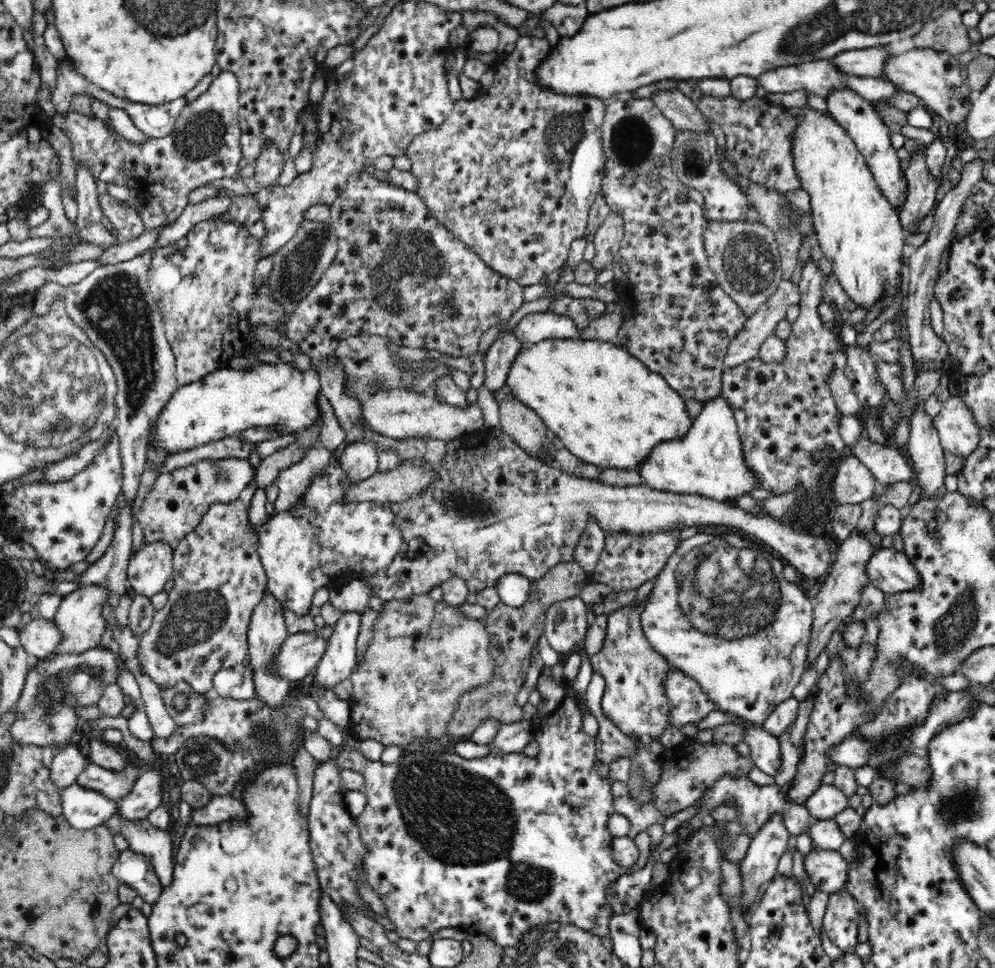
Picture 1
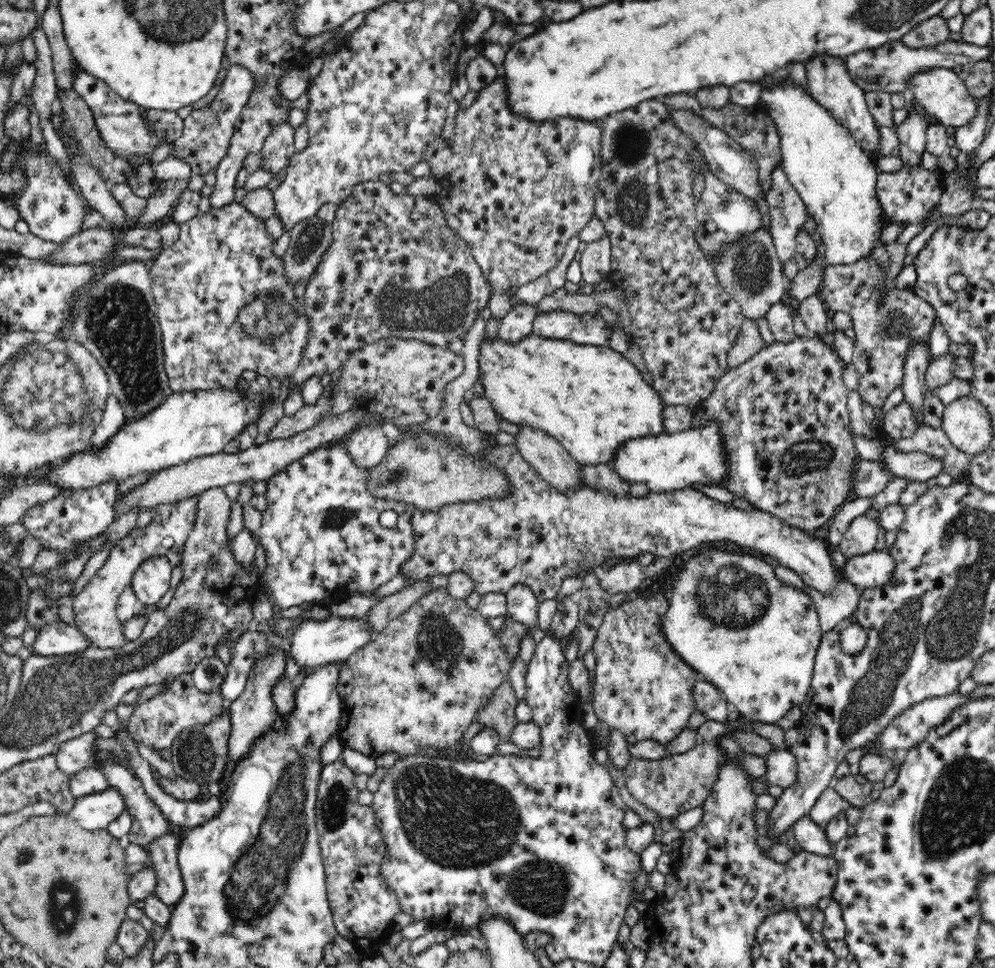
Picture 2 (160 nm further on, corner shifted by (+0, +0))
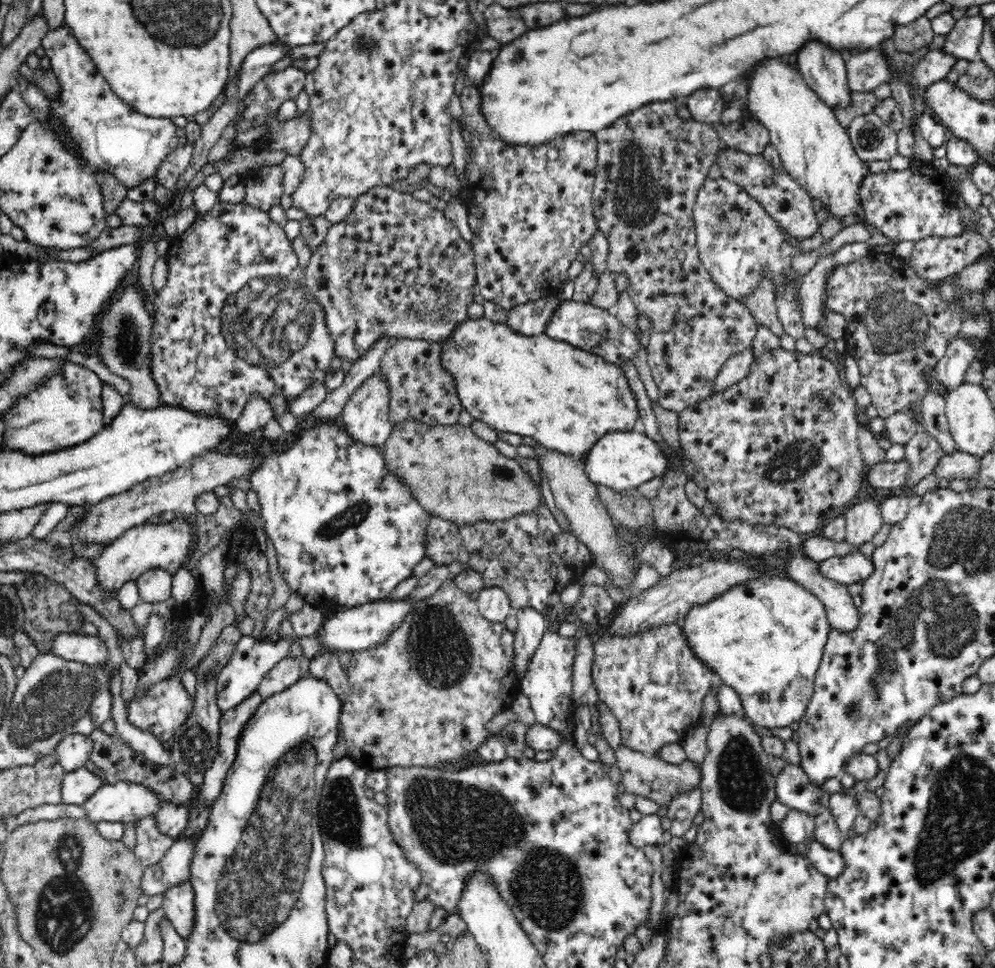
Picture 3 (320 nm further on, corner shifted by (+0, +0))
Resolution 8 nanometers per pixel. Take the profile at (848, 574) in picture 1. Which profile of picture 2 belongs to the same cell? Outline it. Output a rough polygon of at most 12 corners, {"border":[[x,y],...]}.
{"border":[[871,513],[858,516],[841,537],[847,559],[874,551],[880,526]]}

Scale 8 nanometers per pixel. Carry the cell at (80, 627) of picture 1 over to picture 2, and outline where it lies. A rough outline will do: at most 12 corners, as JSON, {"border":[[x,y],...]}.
{"border":[[197,498],[158,504],[145,528],[111,549],[69,599],[74,626],[100,648],[122,648],[117,603],[142,562],[180,565]]}

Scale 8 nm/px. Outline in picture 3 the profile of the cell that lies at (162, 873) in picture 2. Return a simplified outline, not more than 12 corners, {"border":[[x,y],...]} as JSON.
{"border":[[190,881],[166,890],[161,907],[178,935],[194,929]]}

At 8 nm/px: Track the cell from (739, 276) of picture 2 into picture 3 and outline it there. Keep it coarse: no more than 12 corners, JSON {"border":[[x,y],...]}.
{"border":[[764,272],[745,305],[772,334],[783,334],[775,286]]}

